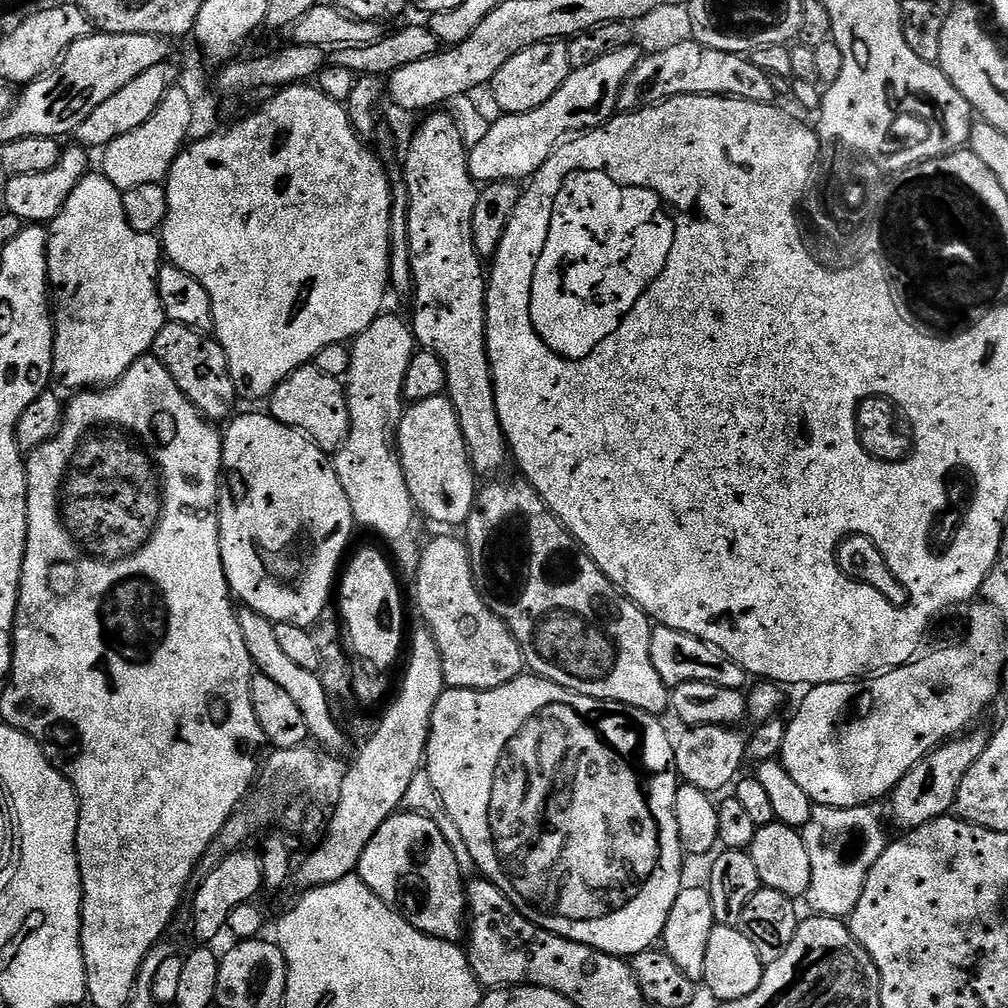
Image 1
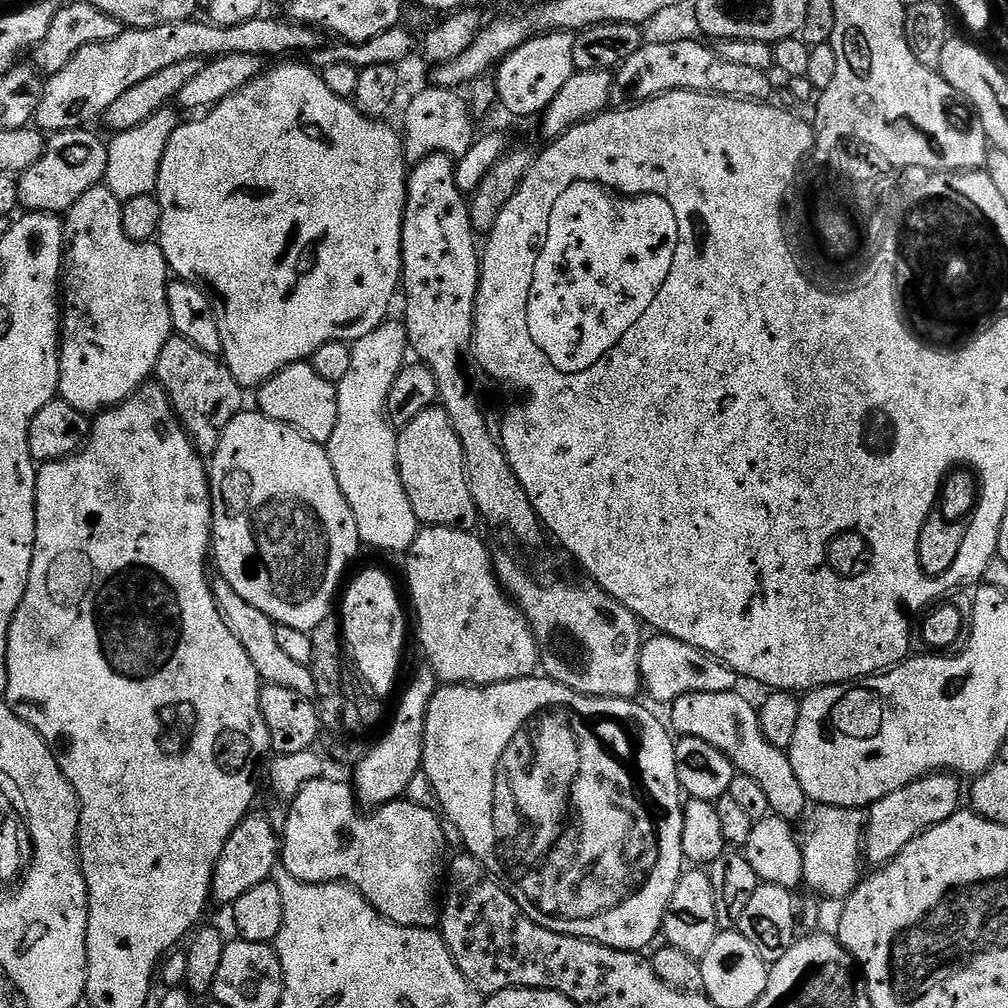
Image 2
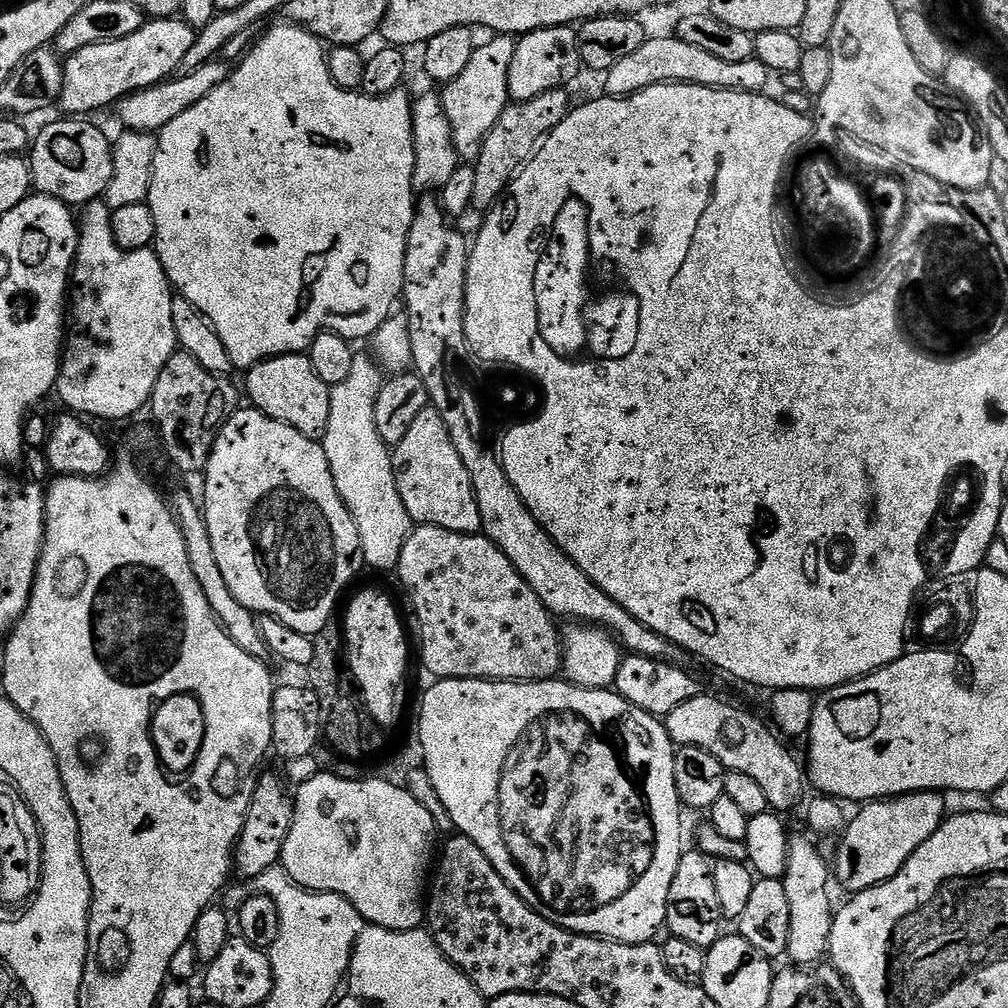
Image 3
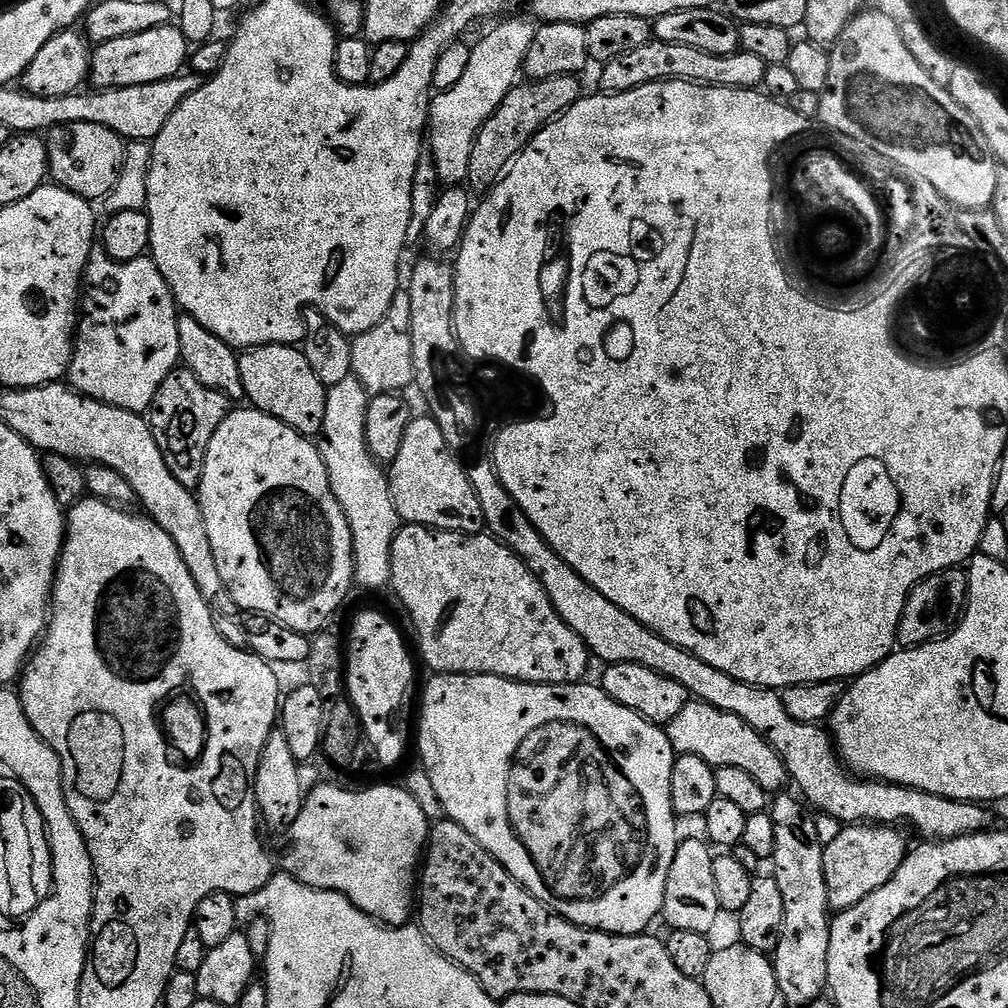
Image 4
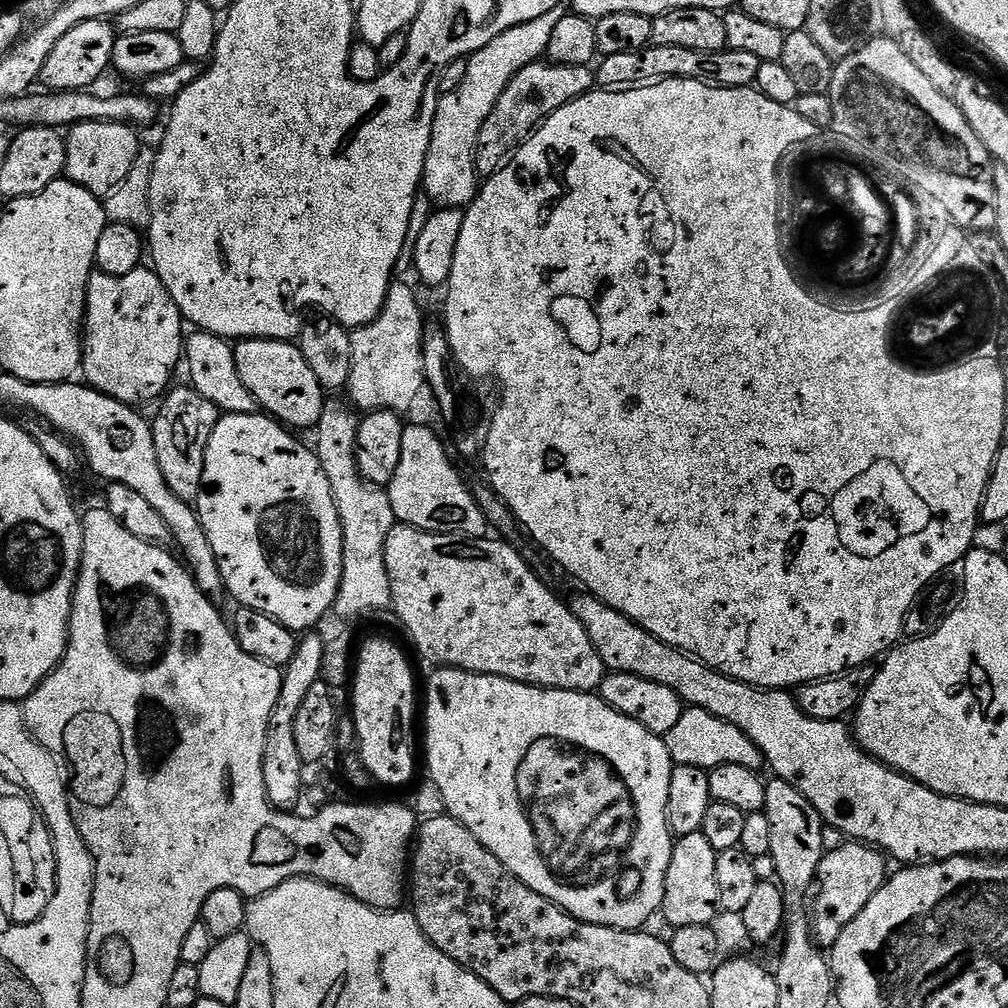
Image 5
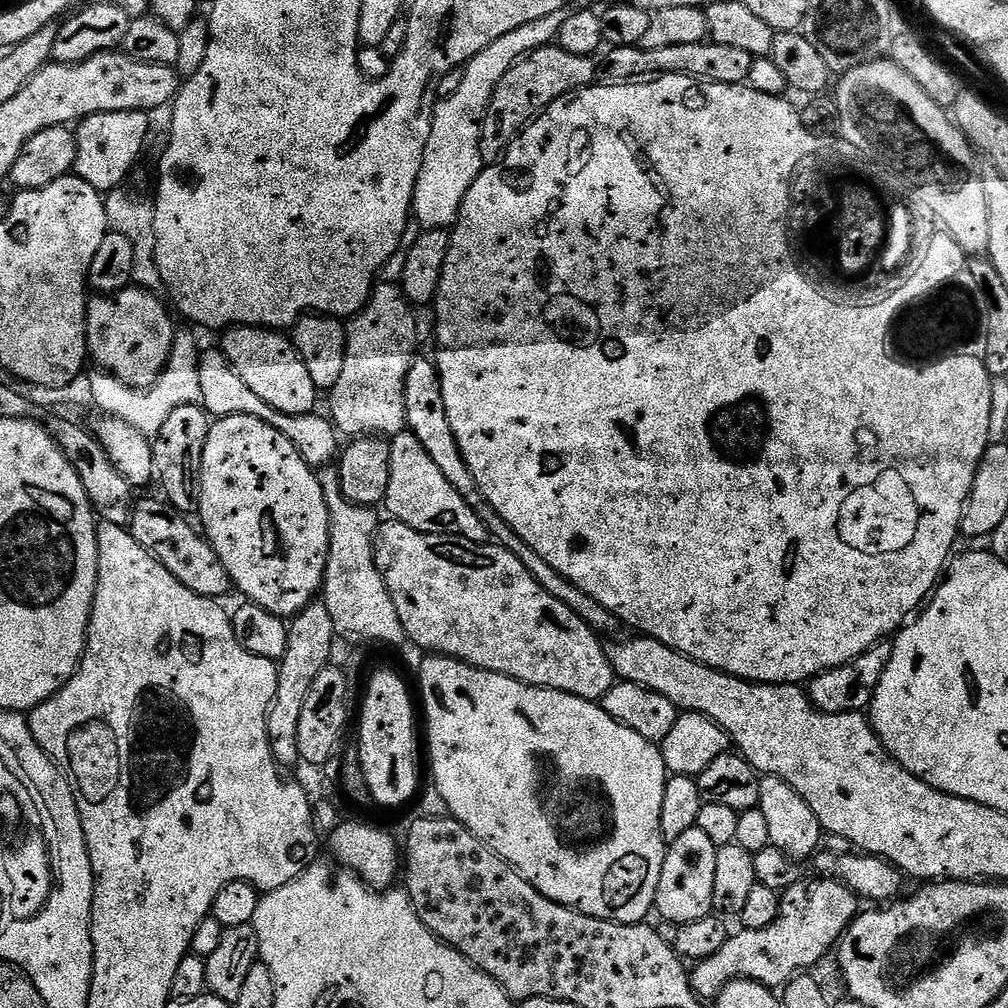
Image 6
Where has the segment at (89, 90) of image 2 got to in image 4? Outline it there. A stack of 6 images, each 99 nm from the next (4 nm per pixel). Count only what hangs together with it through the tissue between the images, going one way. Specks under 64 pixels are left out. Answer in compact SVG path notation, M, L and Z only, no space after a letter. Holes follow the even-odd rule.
M165 26L146 30L138 34L130 34L126 38L114 38L114 42L95 45L92 52L92 67L90 69L90 84L93 89L125 88L126 86L142 86L150 82L169 80L171 76L181 75L190 60L190 45L182 35L179 27Z

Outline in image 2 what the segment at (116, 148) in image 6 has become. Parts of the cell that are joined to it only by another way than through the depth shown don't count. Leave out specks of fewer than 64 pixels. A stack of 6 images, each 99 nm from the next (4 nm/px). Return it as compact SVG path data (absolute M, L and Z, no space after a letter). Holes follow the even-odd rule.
M87 127L71 128L65 132L54 132L47 137L48 148L44 156L30 170L19 173L20 204L29 213L47 212L66 214L86 194L86 190L97 187L106 174L108 145L99 140Z

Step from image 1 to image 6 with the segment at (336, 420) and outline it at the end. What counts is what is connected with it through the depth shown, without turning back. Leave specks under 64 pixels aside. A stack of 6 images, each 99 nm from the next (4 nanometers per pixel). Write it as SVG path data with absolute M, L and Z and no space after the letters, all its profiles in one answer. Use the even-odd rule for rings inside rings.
M251 324L233 326L223 333L218 344L219 351L230 362L230 366L274 410L287 416L311 416L317 411L318 390L306 370L306 362L298 354L296 345L287 335L271 328L253 328Z

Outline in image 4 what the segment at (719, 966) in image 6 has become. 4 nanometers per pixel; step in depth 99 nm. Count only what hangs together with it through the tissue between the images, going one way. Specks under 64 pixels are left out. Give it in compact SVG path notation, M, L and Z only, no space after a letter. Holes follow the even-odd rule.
M853 824L839 829L841 832L824 846L824 873L828 906L833 913L844 912L853 908L862 898L874 894L902 866L904 857L910 851L910 844L904 841L899 827L877 826L875 824Z

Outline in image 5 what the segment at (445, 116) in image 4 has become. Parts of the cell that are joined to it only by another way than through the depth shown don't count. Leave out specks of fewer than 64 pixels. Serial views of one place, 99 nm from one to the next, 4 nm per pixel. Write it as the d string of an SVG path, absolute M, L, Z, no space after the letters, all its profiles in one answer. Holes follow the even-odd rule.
M563 7L555 8L542 14L542 18L533 18L531 22L522 22L522 26L514 26L510 30L506 30L506 34L498 34L498 38L494 38L494 42L486 42L486 46L482 46L482 50L467 57L468 65L462 82L458 82L458 86L454 86L454 90L443 93L437 99L434 126L430 134L430 150L426 150L426 166L422 181L423 195L428 196L433 205L440 208L464 210L476 197L478 191L476 170L478 134L482 130L486 118L490 118L494 106L498 106L498 98L502 98L502 90L506 90L506 86L510 86L510 78L514 78L514 74L518 74L518 70L537 63L547 53L550 37L554 34L558 22L562 22L564 15L566 12Z

